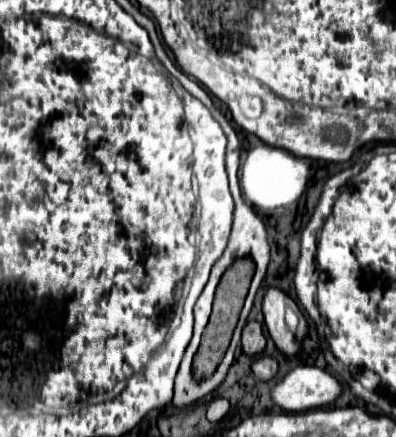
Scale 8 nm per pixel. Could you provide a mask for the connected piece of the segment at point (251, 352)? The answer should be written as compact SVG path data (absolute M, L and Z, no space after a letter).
M248 322L242 330L242 350L248 356L256 356L264 350L266 338L262 334L262 326L258 322Z

